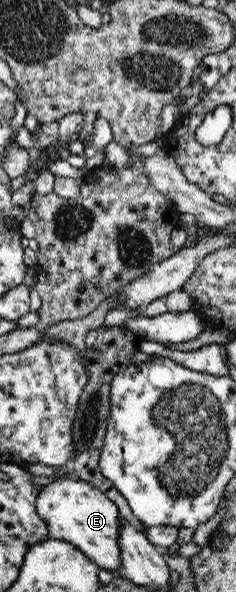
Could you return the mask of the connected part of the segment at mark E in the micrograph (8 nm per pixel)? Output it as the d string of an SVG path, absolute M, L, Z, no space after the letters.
M55 473L55 481L44 486L36 499L36 512L48 528L49 538L73 544L97 567L115 575L121 571L120 527L123 520L119 508L107 495L81 479Z

